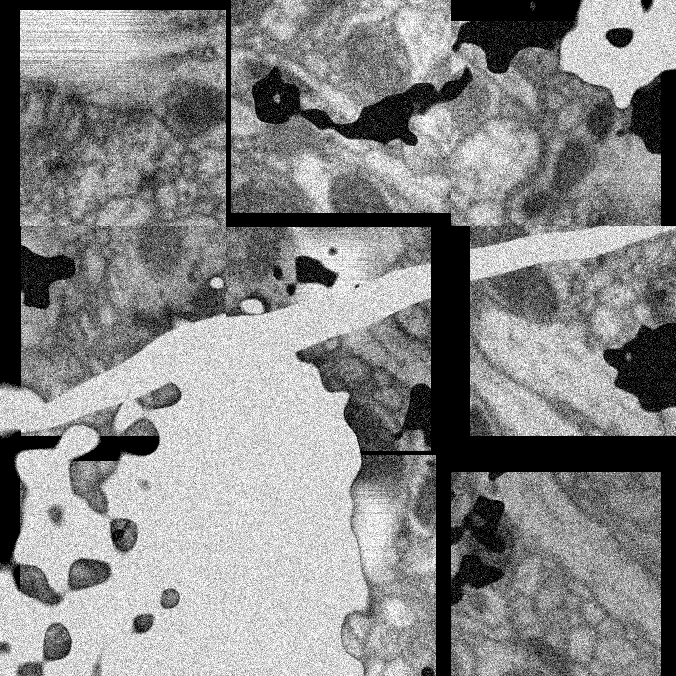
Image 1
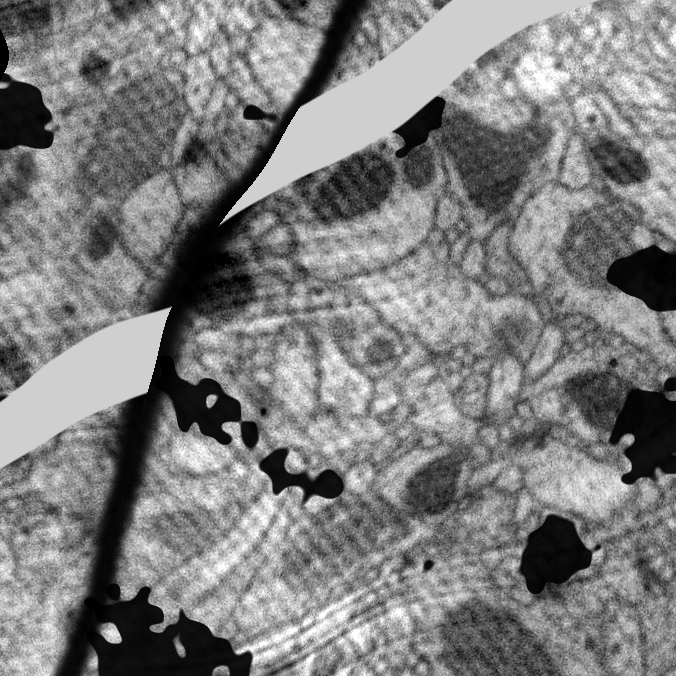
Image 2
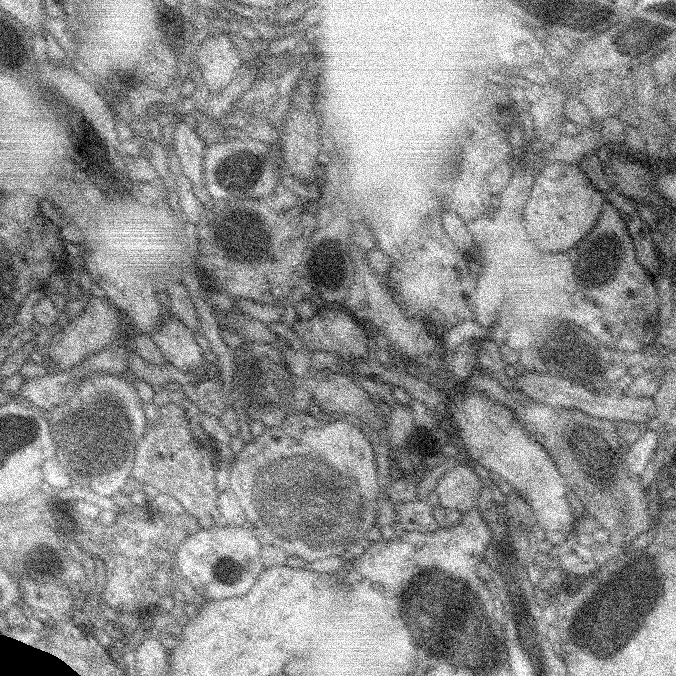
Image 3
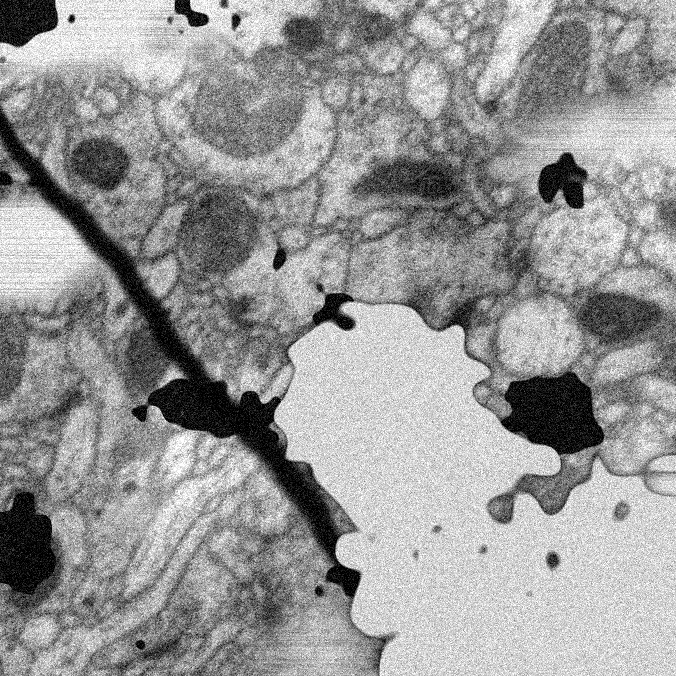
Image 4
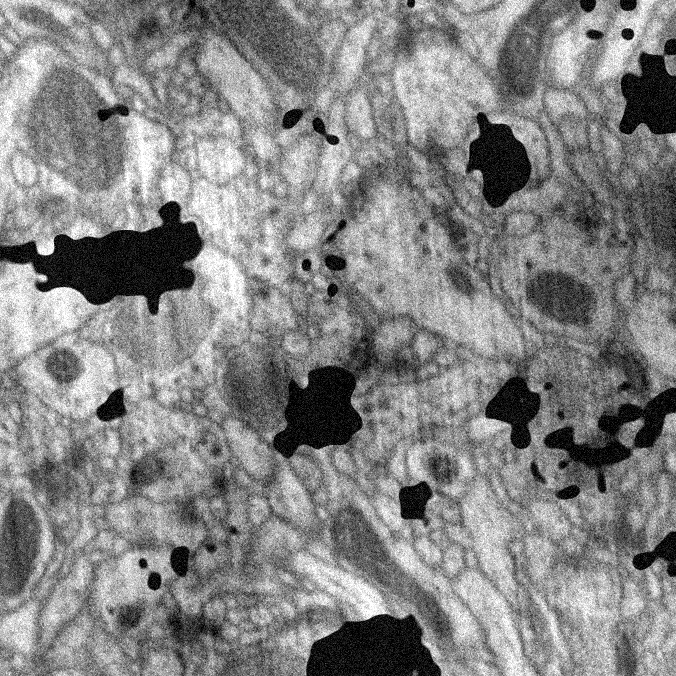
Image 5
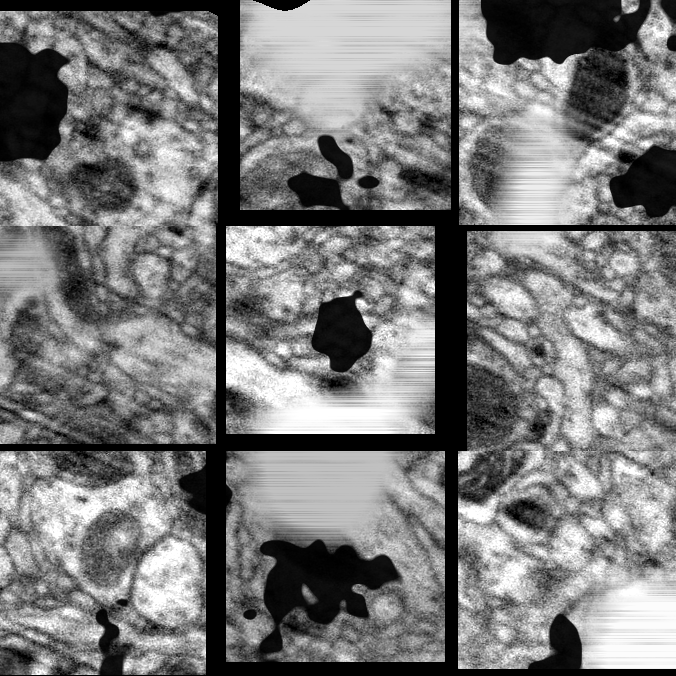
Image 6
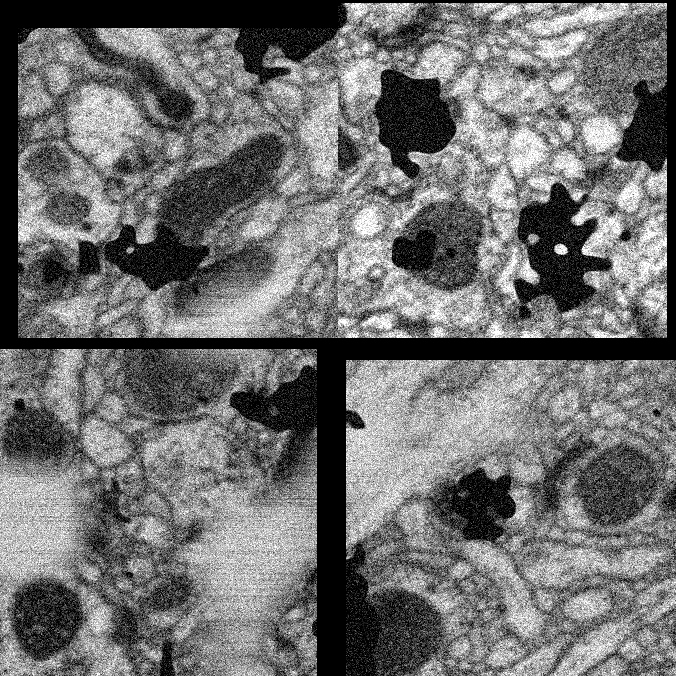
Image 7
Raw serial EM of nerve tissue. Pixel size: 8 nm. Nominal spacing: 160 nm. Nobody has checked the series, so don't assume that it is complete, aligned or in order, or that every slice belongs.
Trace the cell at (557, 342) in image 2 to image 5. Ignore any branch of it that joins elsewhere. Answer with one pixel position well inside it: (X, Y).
(255, 458)

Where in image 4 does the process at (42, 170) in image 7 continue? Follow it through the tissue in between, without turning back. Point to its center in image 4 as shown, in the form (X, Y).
(573, 245)

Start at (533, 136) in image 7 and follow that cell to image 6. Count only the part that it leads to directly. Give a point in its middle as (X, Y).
(577, 204)

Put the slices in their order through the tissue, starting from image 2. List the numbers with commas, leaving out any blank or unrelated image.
2, 4, 5, 3, 6, 1, 7

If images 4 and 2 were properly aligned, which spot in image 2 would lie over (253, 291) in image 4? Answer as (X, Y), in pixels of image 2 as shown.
(443, 334)

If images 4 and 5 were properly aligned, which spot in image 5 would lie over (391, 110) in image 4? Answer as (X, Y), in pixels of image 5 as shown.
(223, 189)

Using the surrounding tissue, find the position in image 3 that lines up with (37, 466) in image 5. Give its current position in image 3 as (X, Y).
(120, 578)

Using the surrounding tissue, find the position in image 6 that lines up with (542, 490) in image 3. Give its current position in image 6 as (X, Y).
(61, 306)

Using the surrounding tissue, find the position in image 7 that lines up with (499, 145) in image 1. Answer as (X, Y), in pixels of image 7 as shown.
(99, 139)

